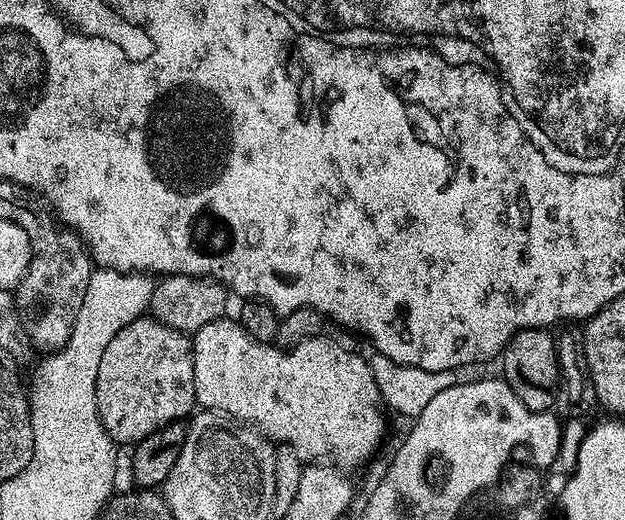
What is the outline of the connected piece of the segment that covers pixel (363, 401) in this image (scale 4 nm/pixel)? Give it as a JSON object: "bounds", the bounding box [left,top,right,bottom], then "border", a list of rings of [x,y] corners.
{"bounds":[194,319,387,466],"border":[[[227,319],[209,322],[209,326],[201,326],[201,330],[194,333],[196,401],[204,409],[254,426],[276,445],[292,448],[304,461],[323,462],[326,456],[332,456],[336,460],[332,461],[339,466],[365,463],[367,455],[387,432],[387,420],[383,417],[385,405],[377,390],[377,382],[373,382],[368,357],[342,348],[327,334],[302,340],[296,348],[284,350],[274,343],[257,342],[238,322]]]}

